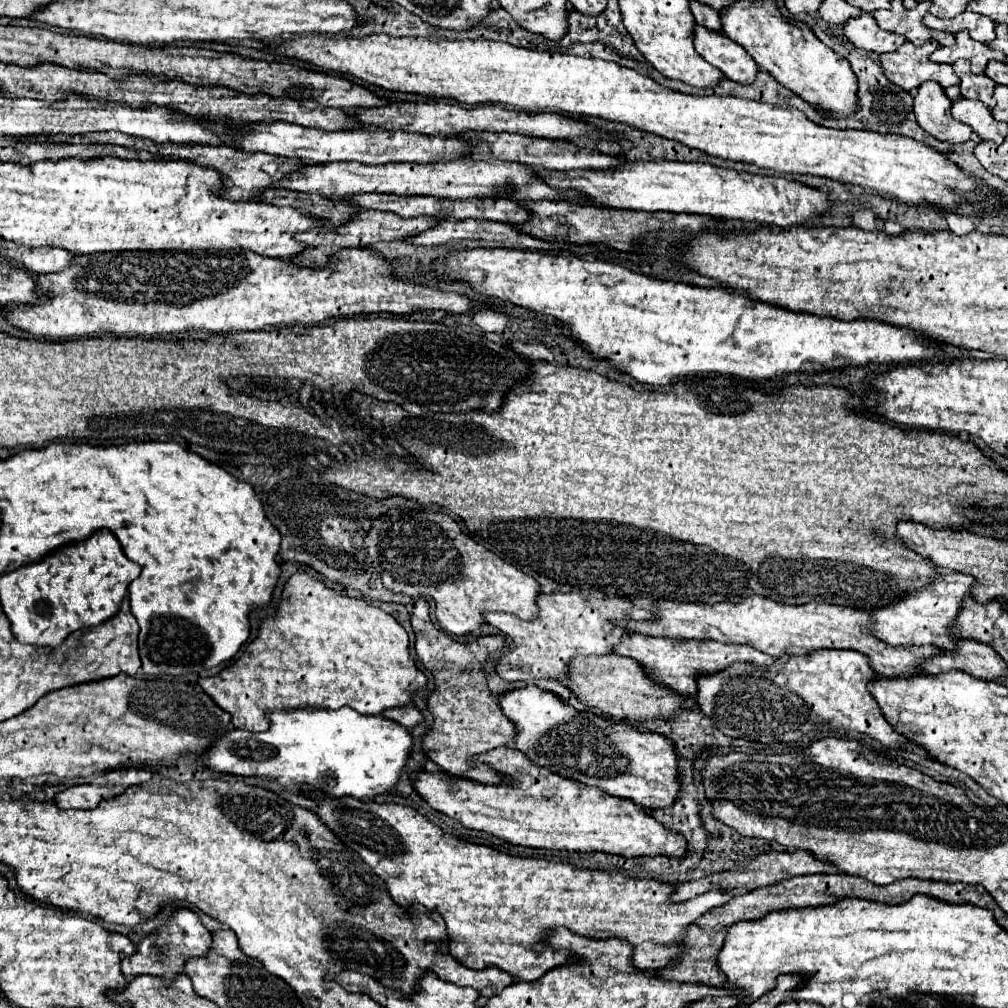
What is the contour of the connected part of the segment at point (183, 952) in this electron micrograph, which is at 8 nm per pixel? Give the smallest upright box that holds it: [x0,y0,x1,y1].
[122,907,212,983]

